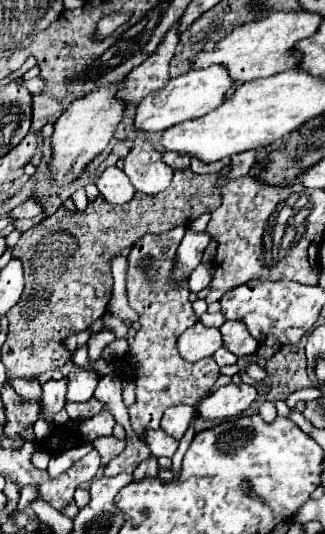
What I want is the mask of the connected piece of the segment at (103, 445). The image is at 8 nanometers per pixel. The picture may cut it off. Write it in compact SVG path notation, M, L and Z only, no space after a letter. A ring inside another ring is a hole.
M110 435L110 437L98 437L98 439L94 439L92 445L98 449L98 453L102 457L102 465L106 465L114 455L118 455L124 449L124 441L116 439L114 435Z

